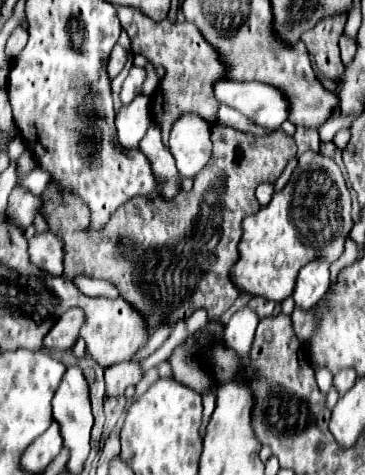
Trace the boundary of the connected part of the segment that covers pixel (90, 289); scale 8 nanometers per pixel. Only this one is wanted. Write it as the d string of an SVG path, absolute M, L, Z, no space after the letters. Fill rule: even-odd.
M80 274L74 278L73 282L83 294L88 296L106 296L111 299L120 296L118 289L113 284L105 280L92 279L85 274Z

